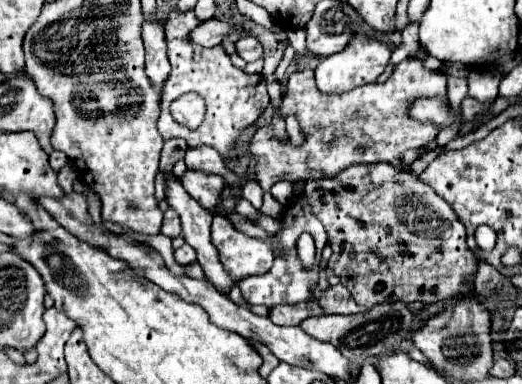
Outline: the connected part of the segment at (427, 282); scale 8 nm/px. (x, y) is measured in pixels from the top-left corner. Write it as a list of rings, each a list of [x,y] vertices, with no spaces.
[[[389,163],[352,165],[334,177],[309,179],[303,191],[309,197],[309,205],[313,205],[313,215],[329,233],[329,245],[333,249],[329,269],[351,291],[357,305],[373,309],[373,305],[383,301],[437,303],[473,289],[471,281],[477,271],[477,259],[465,243],[463,223],[451,205],[409,169],[393,169]]]

